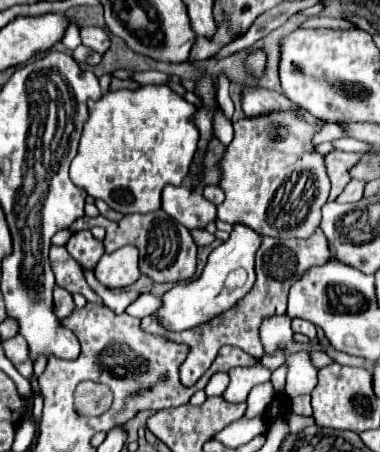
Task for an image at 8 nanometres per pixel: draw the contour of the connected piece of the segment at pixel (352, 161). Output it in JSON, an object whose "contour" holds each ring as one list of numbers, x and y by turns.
{"contour":[[332,151,326,155,326,169,330,173,330,181,332,181,332,191,330,191,330,199,334,201,344,187,350,183,350,169,360,161,362,157,358,157,358,153,344,153,344,151]]}

